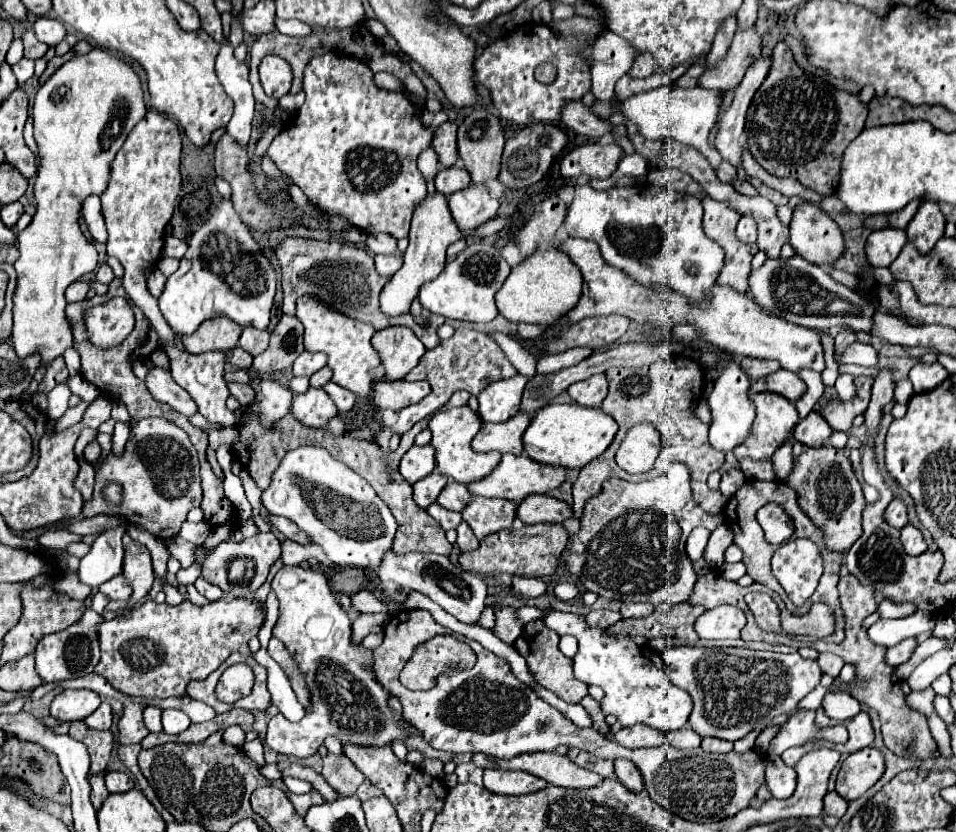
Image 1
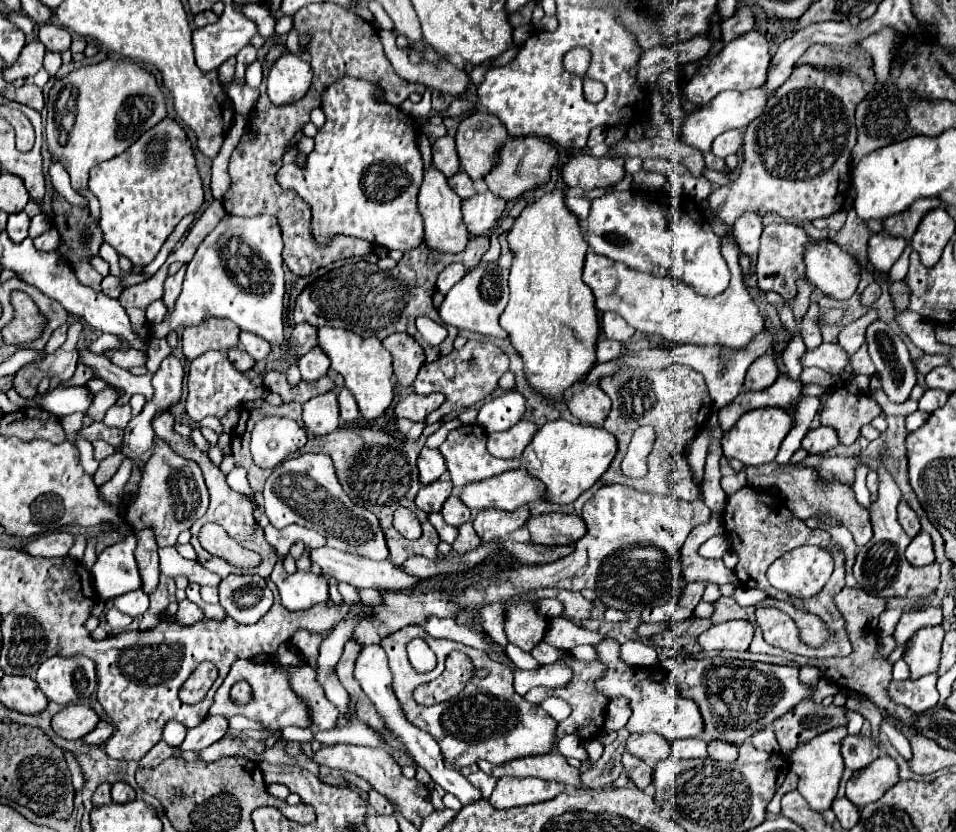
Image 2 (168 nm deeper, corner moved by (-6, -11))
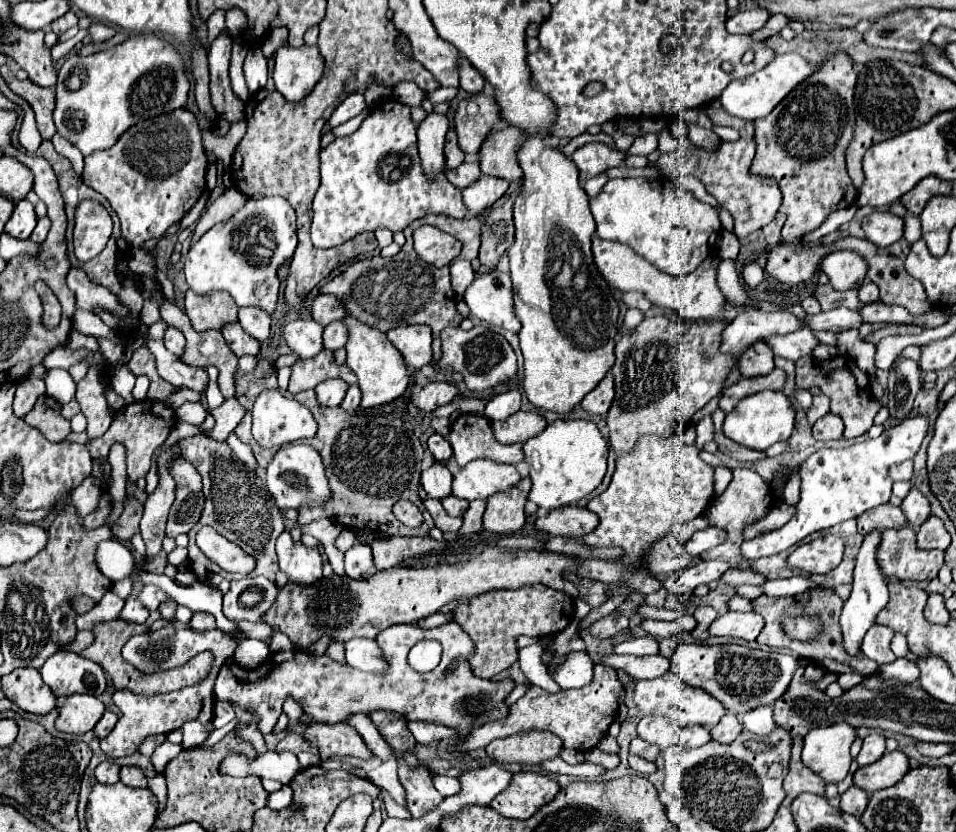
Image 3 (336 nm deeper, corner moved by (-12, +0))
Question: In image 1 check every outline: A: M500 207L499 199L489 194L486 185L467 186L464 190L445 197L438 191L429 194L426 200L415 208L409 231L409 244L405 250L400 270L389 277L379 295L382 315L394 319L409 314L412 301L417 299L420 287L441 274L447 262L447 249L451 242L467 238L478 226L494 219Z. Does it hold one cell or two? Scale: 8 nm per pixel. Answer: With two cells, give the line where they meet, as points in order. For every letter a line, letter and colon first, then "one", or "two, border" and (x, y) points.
A: two, border (446, 197), (447, 206), (454, 223), (466, 232)

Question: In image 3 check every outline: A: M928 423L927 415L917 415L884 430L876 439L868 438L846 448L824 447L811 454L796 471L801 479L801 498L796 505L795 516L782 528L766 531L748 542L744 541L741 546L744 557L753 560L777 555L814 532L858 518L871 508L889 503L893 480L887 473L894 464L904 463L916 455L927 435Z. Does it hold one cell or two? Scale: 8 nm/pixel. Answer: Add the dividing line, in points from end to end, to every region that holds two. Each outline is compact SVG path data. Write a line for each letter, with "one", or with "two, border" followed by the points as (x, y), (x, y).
A: one

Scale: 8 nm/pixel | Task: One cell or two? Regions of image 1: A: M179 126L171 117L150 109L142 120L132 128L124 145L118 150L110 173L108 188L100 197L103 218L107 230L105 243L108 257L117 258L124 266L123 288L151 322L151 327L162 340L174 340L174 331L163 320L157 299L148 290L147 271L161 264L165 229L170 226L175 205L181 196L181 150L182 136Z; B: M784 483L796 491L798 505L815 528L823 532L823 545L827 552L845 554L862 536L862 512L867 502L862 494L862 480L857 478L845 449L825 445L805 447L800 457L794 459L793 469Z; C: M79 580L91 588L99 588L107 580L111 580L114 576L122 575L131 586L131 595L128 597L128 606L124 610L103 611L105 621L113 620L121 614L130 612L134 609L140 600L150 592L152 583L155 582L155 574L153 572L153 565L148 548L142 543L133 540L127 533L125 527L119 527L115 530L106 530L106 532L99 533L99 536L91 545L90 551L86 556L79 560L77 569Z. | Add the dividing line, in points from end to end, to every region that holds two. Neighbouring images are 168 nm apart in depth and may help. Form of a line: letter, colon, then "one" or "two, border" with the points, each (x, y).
A: one
B: one
C: two, border (126, 533), (121, 537), (123, 547), (121, 574)

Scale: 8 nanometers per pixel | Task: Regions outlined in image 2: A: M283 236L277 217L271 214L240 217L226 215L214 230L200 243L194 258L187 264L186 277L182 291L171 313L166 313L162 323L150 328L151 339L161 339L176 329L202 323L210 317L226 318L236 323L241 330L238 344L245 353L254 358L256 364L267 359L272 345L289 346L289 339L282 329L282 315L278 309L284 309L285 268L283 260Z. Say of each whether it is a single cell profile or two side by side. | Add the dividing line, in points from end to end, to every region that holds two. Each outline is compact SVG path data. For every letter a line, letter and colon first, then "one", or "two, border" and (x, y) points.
A: two, border (241, 331), (254, 332), (271, 345)

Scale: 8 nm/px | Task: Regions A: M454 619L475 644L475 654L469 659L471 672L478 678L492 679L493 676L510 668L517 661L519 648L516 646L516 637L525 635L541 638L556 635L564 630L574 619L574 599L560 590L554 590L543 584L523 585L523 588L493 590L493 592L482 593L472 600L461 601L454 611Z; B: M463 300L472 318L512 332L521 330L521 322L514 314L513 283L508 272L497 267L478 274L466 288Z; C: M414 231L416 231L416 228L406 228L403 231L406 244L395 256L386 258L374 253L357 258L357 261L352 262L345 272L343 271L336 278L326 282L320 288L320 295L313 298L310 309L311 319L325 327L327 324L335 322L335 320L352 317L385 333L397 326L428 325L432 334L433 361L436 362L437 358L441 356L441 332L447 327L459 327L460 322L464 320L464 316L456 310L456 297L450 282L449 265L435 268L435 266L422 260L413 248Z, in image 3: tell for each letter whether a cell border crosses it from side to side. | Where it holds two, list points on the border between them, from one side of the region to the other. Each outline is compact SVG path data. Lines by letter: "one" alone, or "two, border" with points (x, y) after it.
A: one
B: one
C: two, border (320, 295), (334, 295), (343, 306), (347, 316)

